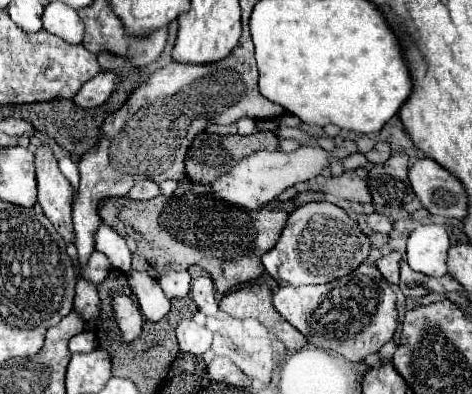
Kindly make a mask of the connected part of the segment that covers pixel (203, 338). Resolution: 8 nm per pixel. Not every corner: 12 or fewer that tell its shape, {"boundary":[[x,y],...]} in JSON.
{"boundary":[[181,320],[177,342],[181,352],[201,356],[213,334],[193,320]]}

